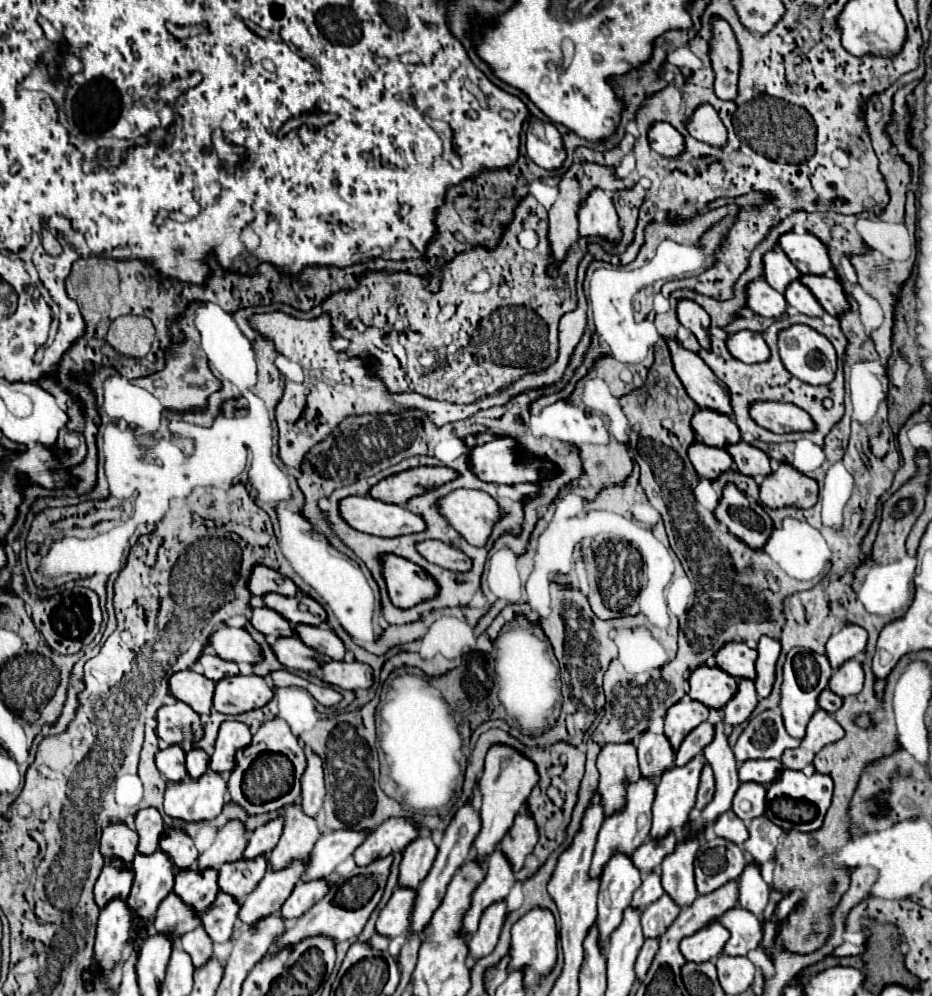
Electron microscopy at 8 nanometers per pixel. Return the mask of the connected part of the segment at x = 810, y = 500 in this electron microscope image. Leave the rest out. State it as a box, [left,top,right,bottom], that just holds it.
[759,463,819,509]

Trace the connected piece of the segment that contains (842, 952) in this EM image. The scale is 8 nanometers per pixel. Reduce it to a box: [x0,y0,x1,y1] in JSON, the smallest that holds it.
[832,942,865,957]

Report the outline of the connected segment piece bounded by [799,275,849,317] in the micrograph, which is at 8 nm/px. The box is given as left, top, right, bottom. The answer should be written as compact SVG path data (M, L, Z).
M801 275L799 281L815 295L815 299L821 303L821 307L829 315L837 317L843 311L847 311L849 303L847 303L843 287L837 279L827 277L827 275Z

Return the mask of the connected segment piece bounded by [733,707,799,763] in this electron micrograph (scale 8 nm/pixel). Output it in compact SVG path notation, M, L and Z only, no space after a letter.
M767 709L747 721L733 751L739 763L747 759L781 759L785 749L799 747L799 739L791 737L783 727L781 709Z

